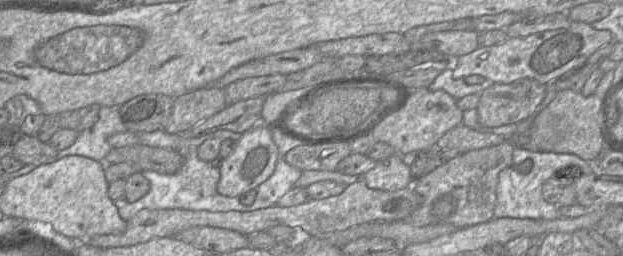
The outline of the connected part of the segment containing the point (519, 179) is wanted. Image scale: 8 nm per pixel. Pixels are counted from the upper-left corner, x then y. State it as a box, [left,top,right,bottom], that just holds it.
[494,146,593,220]

